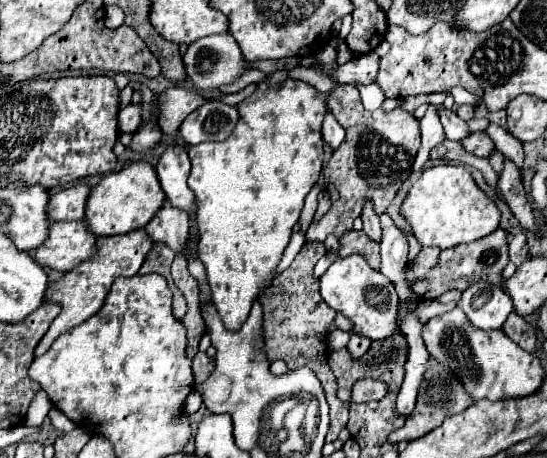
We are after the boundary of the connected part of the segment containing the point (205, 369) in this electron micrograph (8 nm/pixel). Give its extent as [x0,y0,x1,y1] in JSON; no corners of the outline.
[192,353,214,385]

